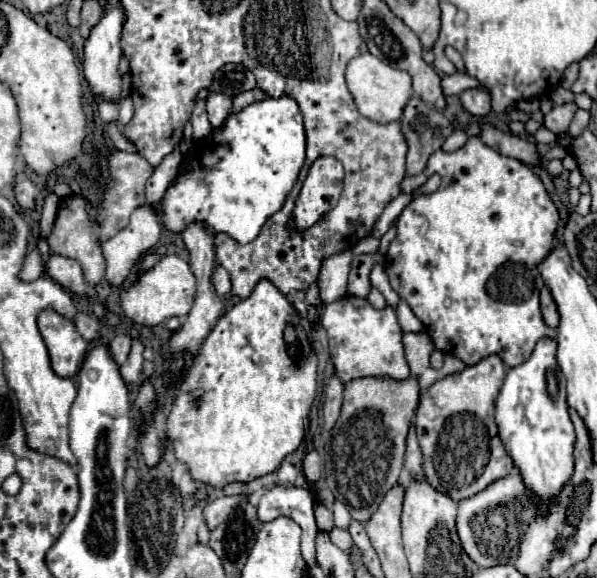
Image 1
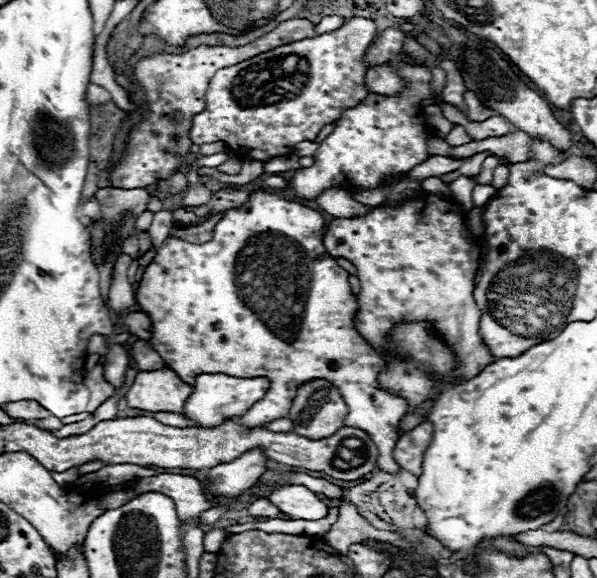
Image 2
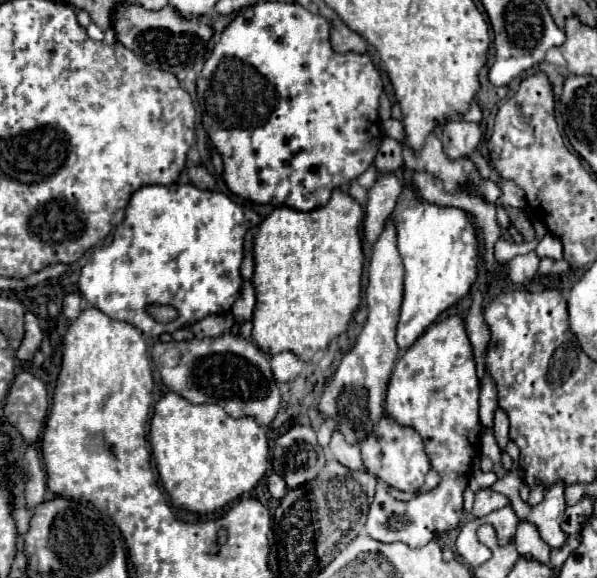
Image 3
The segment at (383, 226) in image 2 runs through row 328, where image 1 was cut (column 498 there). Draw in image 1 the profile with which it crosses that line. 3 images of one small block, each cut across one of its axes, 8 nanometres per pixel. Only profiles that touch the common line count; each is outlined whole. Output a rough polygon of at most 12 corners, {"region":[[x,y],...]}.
{"region":[[504,362],[434,382],[414,424],[456,502],[514,470],[494,424]]}

